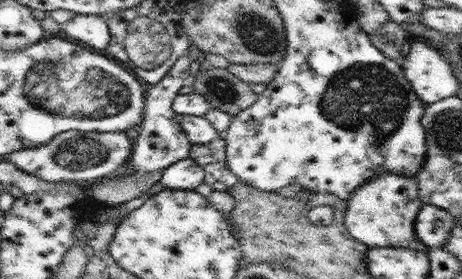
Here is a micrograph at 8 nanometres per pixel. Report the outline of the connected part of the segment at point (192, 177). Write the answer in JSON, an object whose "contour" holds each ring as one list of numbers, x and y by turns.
{"contour":[[183,159,163,170,163,189,195,191,204,182,204,169,193,159]]}

